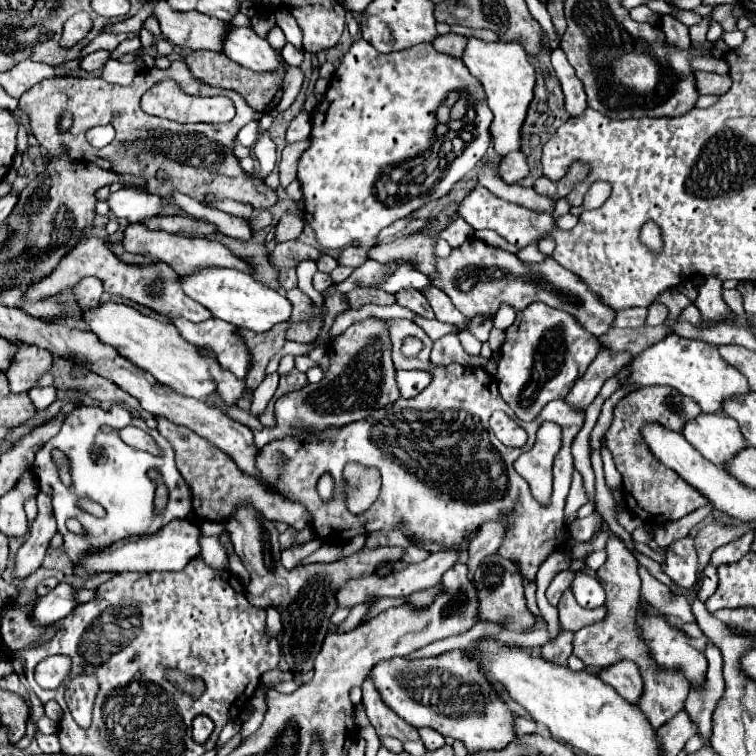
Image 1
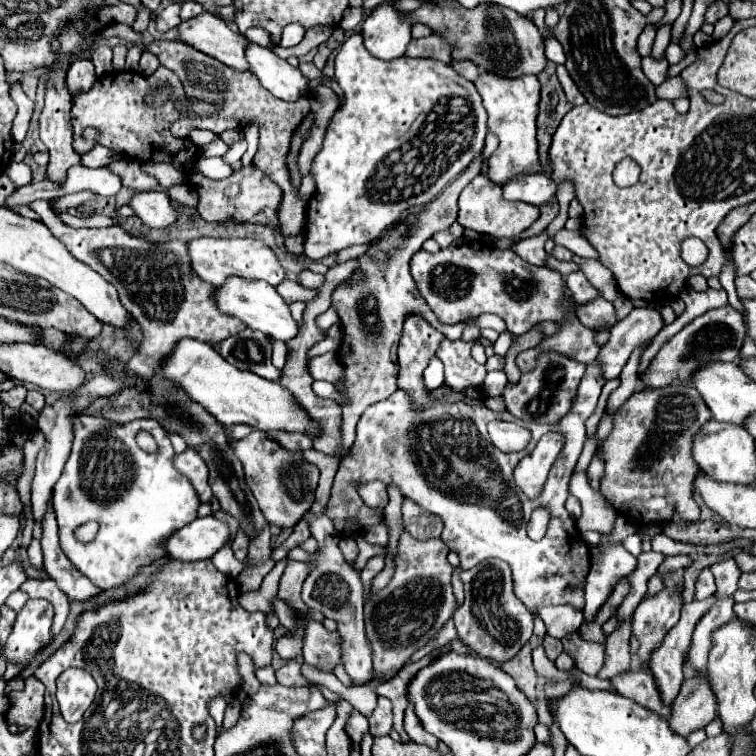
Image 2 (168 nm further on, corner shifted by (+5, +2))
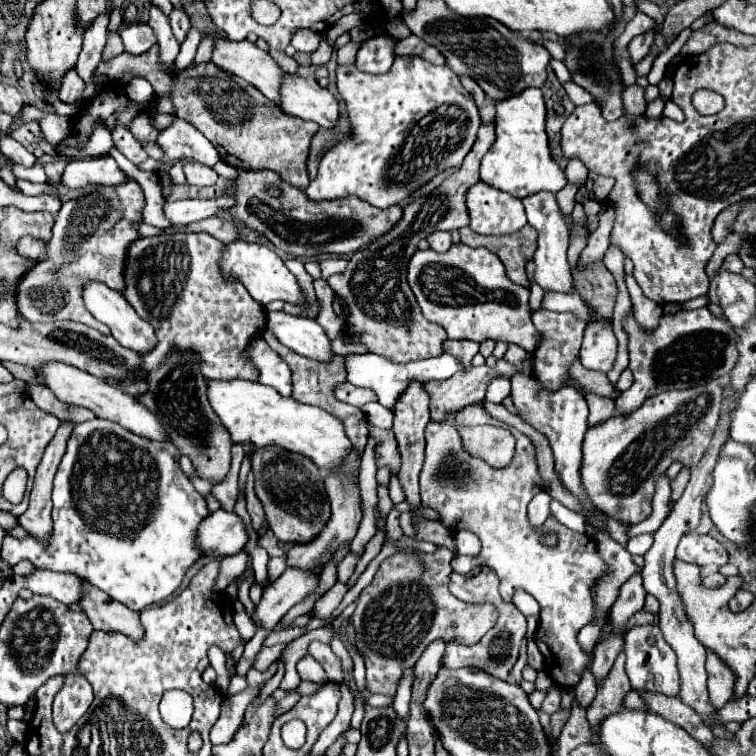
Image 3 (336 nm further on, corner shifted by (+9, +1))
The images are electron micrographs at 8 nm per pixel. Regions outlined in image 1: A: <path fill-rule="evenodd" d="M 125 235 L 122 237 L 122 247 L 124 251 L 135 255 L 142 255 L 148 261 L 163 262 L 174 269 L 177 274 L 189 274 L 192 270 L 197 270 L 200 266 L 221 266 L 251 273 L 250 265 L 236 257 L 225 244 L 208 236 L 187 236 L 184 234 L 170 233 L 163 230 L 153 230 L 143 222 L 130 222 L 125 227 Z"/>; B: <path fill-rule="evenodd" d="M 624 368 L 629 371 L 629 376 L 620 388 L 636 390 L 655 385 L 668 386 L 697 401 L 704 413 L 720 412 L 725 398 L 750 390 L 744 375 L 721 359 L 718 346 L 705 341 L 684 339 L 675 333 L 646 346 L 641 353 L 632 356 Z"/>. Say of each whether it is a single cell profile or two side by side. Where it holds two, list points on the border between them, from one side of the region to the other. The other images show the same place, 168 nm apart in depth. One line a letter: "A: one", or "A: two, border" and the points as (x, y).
A: one
B: one

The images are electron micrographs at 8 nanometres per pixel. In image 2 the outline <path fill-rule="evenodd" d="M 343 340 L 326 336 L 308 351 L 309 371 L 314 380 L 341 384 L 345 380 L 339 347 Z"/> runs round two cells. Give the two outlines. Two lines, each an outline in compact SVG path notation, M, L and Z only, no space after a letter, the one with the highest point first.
M326 336L322 341L318 341L310 351L308 351L308 356L313 358L315 356L323 355L325 353L330 352L339 352L339 347L342 345L343 340L340 339L333 339L331 337Z
M330 352L310 358L309 371L314 380L332 384L341 384L345 380L339 352Z

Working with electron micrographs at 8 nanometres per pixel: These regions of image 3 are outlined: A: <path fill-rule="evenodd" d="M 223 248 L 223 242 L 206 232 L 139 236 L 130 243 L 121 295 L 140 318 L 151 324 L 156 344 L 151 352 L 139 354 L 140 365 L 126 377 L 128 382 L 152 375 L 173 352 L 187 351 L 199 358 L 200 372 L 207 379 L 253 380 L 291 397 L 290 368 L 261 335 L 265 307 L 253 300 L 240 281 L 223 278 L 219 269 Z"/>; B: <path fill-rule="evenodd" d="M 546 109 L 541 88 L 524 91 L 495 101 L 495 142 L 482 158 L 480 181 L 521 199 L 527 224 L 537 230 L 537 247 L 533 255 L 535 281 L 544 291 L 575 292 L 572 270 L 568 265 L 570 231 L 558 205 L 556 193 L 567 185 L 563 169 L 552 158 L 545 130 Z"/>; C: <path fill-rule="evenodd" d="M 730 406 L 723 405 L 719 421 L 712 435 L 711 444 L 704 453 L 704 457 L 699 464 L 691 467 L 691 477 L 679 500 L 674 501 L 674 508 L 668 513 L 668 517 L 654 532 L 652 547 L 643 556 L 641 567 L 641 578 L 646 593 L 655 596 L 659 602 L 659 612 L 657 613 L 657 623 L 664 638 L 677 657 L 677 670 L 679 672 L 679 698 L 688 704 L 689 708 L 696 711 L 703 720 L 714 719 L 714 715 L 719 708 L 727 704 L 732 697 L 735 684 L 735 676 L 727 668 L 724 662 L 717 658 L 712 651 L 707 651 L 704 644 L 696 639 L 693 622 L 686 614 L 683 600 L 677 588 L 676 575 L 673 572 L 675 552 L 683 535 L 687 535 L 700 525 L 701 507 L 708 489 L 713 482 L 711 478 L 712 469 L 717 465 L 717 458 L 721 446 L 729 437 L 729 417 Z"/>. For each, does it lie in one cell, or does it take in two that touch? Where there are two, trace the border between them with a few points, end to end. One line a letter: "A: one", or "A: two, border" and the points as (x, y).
A: two, border (260, 335), (253, 337), (244, 346), (242, 351), (245, 358), (255, 368), (257, 380)
B: two, border (555, 193), (551, 190), (540, 190), (521, 199)
C: two, border (707, 651), (704, 662), (707, 676), (707, 697), (708, 702), (716, 710)

